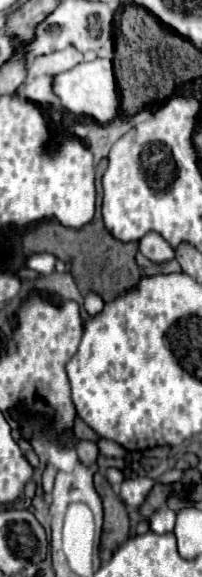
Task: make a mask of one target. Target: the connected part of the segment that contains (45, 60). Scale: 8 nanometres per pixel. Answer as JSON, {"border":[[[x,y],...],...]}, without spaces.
{"border":[[[70,46],[66,50],[52,52],[52,54],[46,54],[46,56],[36,58],[32,62],[32,66],[30,66],[30,72],[34,76],[38,76],[38,74],[54,76],[54,74],[60,74],[60,72],[66,72],[66,70],[74,68],[80,62],[82,62],[82,54]]]}

